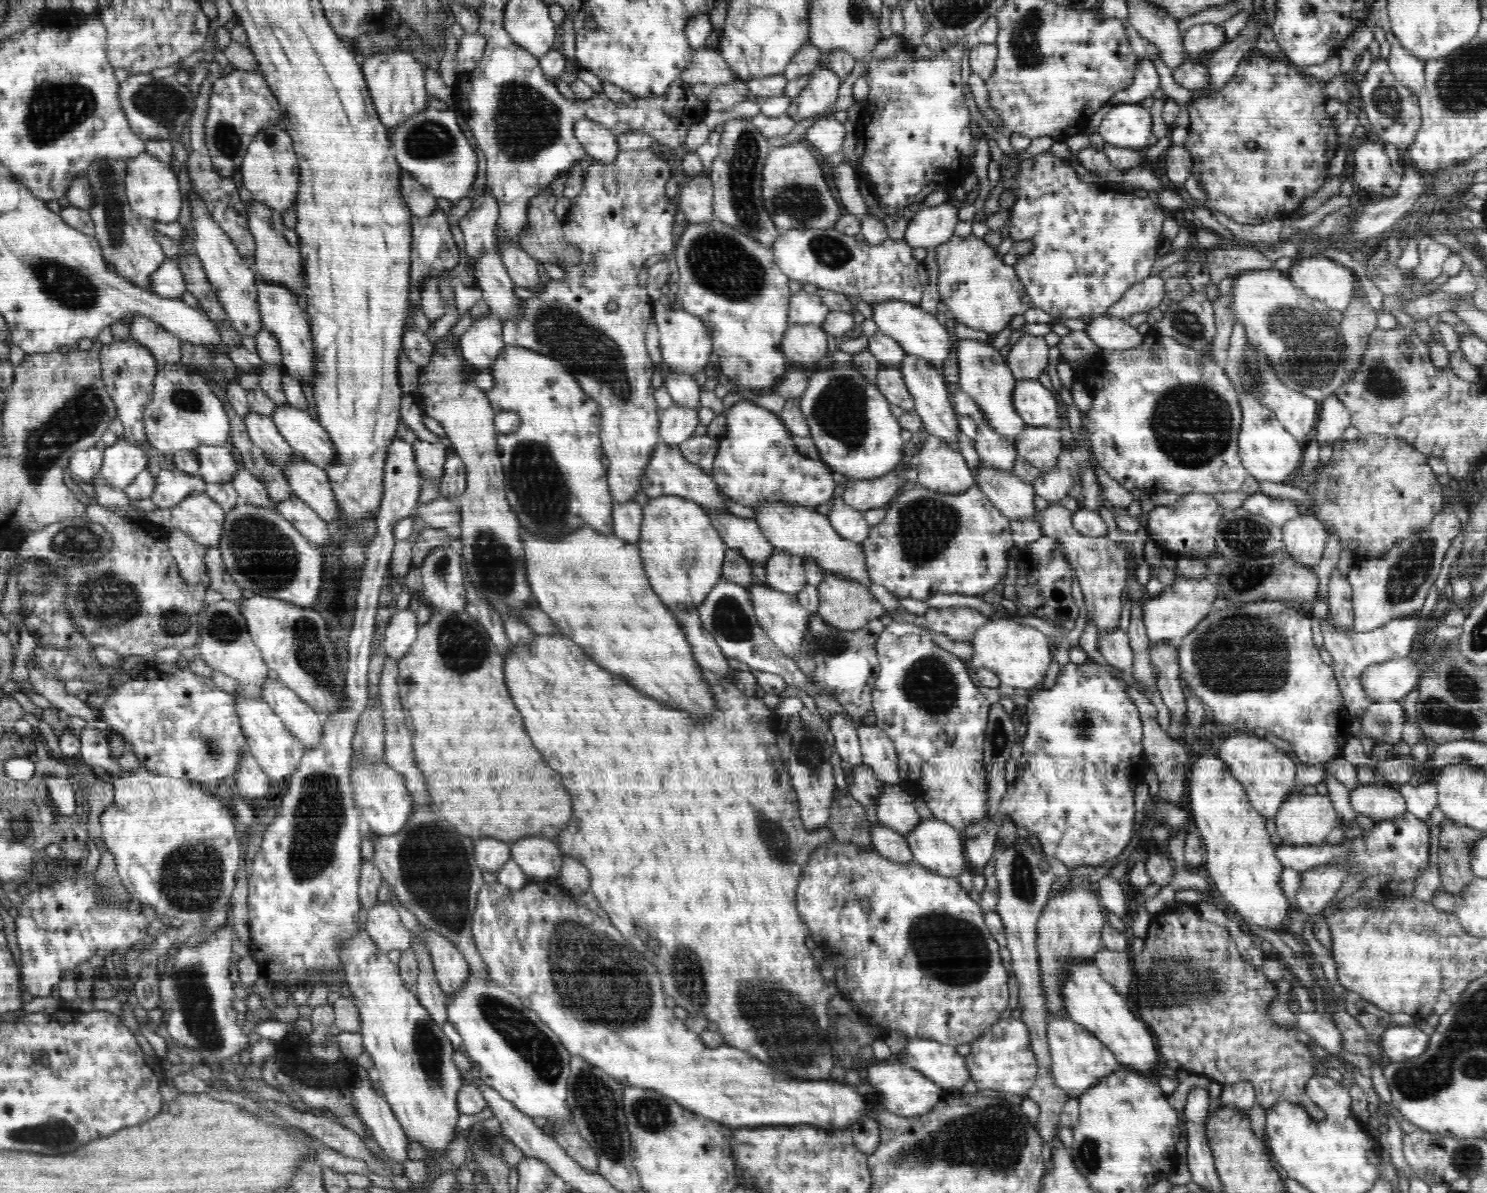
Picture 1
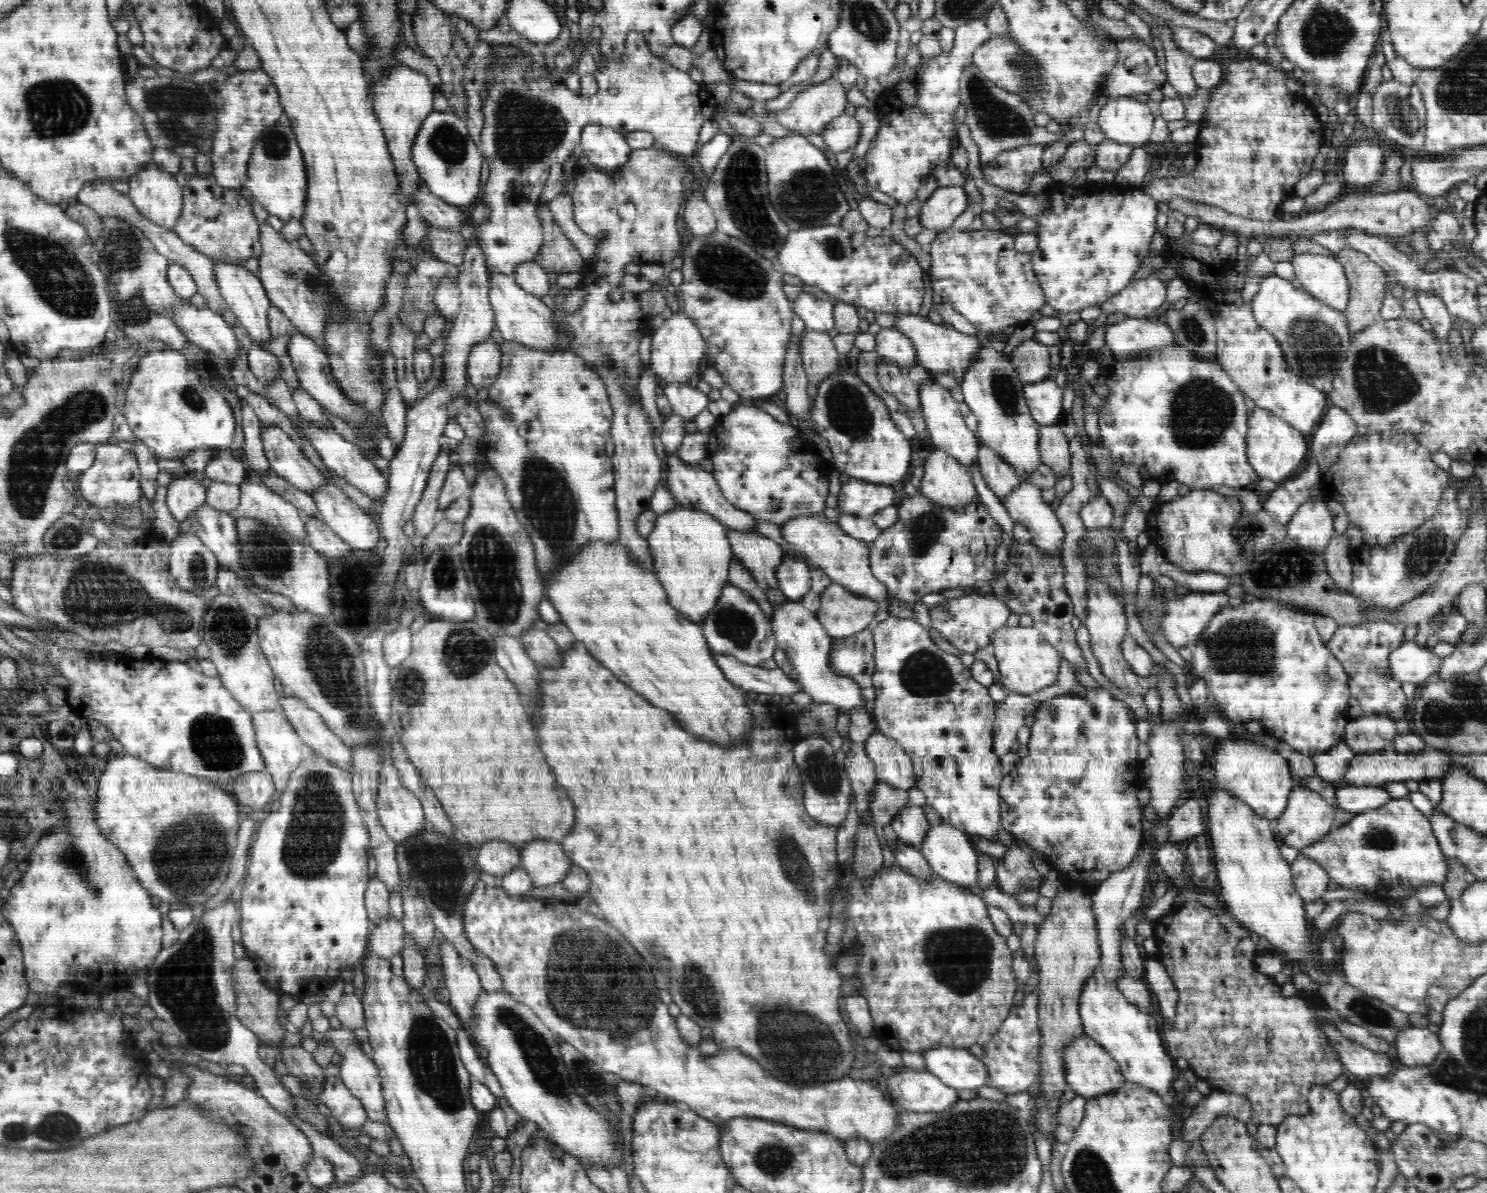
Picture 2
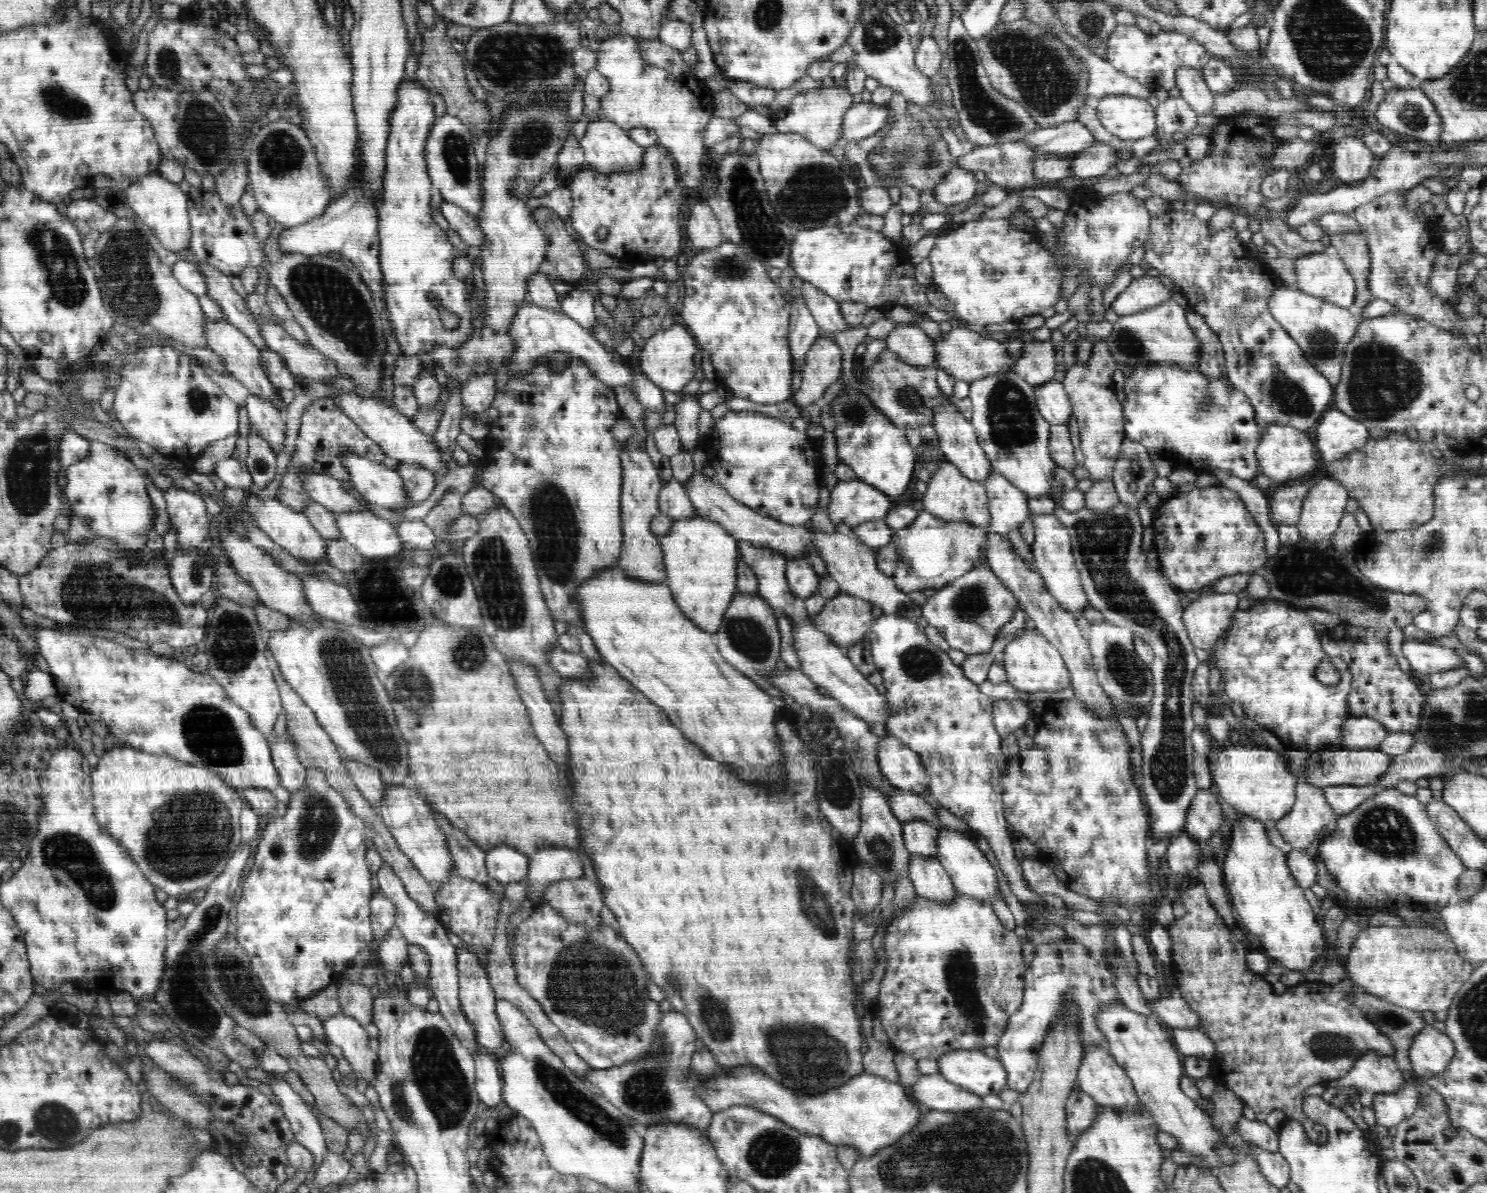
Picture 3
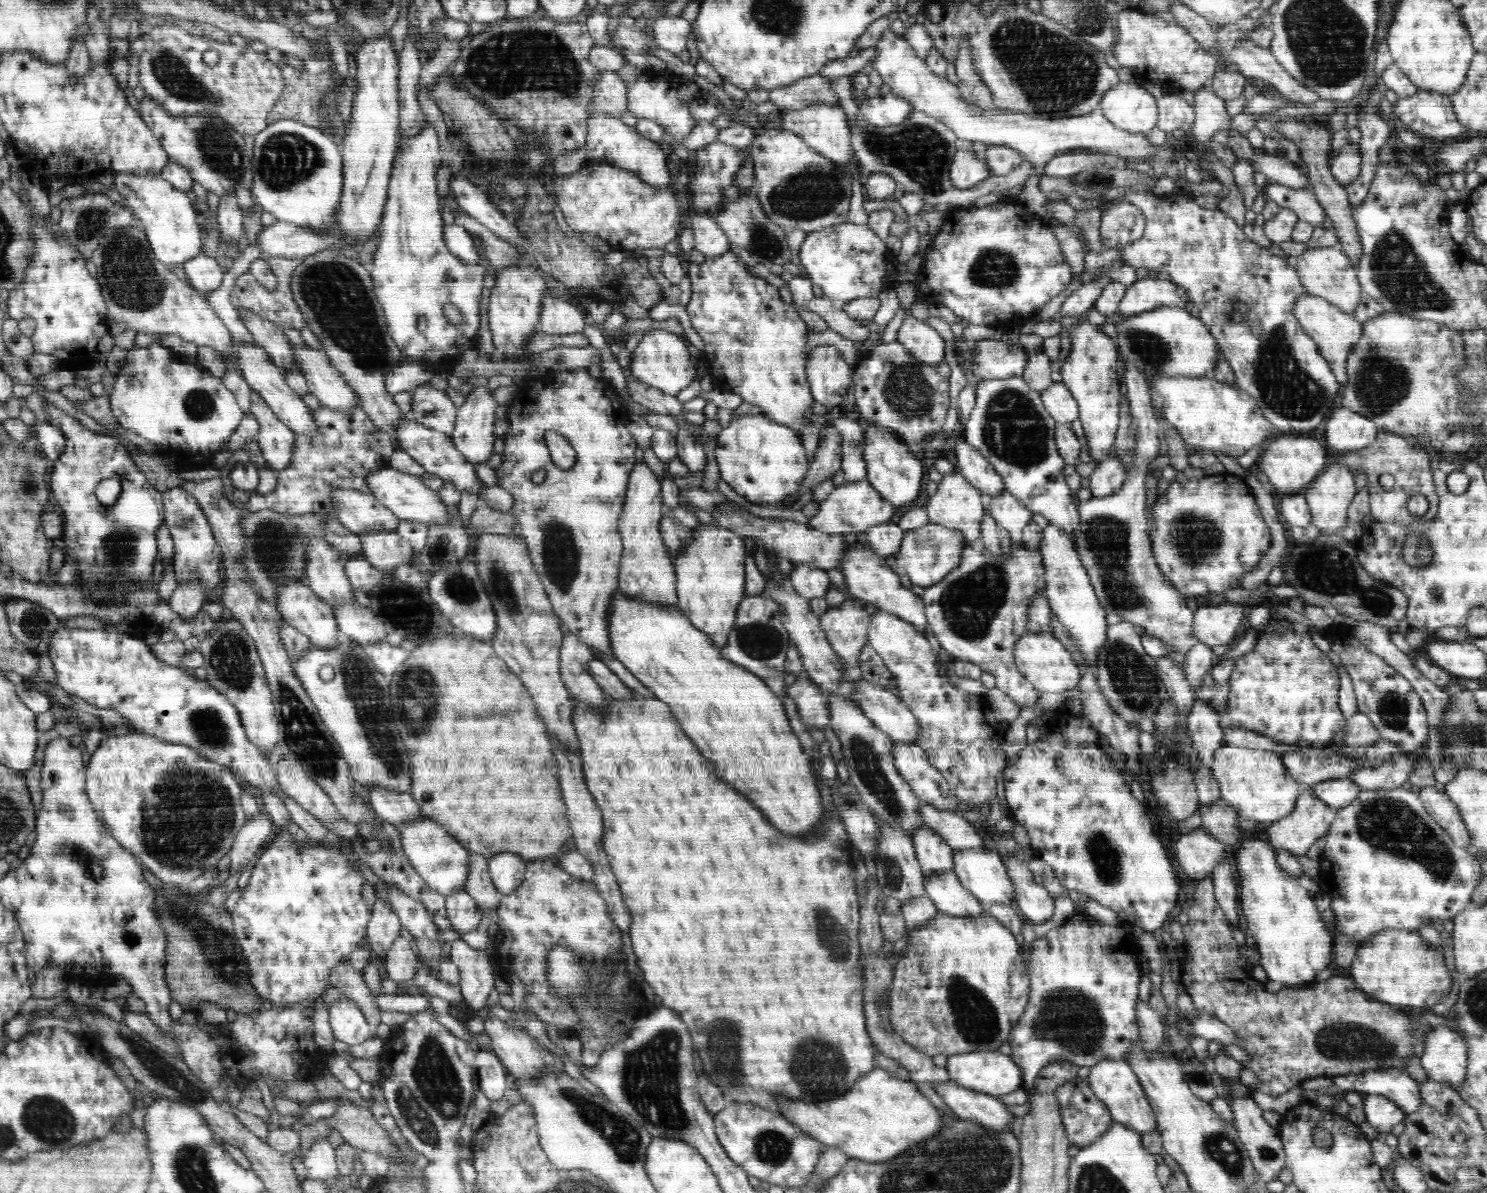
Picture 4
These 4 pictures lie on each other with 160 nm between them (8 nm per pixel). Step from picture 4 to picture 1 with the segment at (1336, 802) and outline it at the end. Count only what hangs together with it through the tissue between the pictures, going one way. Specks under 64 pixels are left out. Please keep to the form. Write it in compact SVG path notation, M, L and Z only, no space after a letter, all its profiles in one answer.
M1382 784L1357 786L1350 792L1350 803L1357 813L1369 816L1371 821L1374 822L1392 821L1408 811L1405 798L1401 795L1401 792Z

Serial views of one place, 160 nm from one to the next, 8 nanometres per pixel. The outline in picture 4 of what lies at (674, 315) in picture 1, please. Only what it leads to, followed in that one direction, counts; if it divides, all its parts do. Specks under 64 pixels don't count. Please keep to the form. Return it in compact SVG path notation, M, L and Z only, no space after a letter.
M664 329L646 332L638 347L631 353L631 365L627 368L644 385L676 396L680 390L692 384L696 373L694 362L690 360L688 353L689 347L682 339L682 335Z

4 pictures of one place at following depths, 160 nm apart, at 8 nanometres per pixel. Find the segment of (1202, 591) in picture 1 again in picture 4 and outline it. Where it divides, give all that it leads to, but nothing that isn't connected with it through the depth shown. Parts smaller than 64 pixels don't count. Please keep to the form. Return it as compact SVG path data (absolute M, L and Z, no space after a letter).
M1227 601L1198 608L1193 620L1194 636L1212 647L1234 644L1246 623L1243 606Z

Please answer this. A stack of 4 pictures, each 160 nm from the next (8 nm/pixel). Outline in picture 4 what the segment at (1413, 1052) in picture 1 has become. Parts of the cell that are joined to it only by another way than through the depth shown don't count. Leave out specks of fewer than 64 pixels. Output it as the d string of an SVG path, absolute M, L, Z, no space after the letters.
M1445 1025L1434 1027L1418 1058L1431 1080L1455 1091L1466 1082L1468 1047L1459 1032Z

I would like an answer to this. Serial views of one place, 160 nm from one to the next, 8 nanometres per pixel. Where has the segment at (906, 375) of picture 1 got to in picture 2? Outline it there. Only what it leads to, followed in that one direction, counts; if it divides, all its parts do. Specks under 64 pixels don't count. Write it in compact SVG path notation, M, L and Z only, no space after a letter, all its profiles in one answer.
M935 378L926 379L920 385L920 402L922 416L927 424L927 430L933 444L938 449L952 455L966 469L971 470L972 465L977 464L979 439L976 431L967 427L961 412L959 411L959 402L954 400L951 392L940 385Z

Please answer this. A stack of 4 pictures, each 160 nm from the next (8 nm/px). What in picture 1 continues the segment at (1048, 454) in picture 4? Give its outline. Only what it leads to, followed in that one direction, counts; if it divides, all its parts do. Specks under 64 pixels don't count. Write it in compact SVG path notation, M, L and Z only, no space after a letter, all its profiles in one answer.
M962 339L958 343L957 350L958 388L972 397L974 404L980 407L980 411L988 419L988 425L992 426L996 432L1008 437L1010 443L1015 446L1015 438L1026 427L1026 424L1015 411L1013 405L1013 392L1017 380L1007 365L1006 359L993 346L988 346L988 344L978 340Z

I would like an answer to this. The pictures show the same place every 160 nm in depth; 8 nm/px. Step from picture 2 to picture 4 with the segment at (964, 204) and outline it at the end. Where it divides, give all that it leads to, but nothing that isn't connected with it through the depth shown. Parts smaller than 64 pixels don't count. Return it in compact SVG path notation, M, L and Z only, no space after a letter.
M971 148L970 151L956 151L949 170L954 188L972 188L986 180L989 172L987 163L982 163Z

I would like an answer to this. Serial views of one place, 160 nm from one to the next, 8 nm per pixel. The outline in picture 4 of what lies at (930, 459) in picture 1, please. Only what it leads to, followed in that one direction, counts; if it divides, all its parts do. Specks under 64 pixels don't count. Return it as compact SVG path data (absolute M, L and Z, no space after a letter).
M958 471L943 475L942 480L937 484L935 494L928 499L924 509L927 511L930 523L959 530L967 543L981 539L981 524L985 512L982 494Z

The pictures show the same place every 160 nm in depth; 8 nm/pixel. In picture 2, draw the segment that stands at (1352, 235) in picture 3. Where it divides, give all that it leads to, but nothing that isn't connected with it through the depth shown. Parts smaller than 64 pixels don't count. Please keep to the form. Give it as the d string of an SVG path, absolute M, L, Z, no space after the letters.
M1349 246L1340 250L1336 257L1343 264L1349 280L1349 303L1345 315L1351 339L1352 334L1372 326L1374 322L1381 319L1380 308L1382 308L1383 298L1387 294L1388 276L1375 262L1370 260L1369 256Z

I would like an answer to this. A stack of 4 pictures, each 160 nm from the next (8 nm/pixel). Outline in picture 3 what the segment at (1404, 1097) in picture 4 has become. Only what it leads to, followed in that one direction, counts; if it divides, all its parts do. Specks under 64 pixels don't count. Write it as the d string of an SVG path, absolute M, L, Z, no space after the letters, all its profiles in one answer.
M1366 1052L1362 1058L1356 1058L1354 1066L1342 1076L1331 1082L1330 1087L1338 1087L1342 1090L1349 1090L1354 1087L1359 1090L1372 1091L1375 1094L1386 1094L1386 1092L1398 1092L1406 1086L1405 1078L1402 1077L1402 1070L1398 1067L1393 1056L1383 1056L1378 1052Z

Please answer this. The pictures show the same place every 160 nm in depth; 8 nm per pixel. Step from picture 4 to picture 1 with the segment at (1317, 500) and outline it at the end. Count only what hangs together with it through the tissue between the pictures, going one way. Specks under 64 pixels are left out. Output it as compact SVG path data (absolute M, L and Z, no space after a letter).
M1301 512L1296 518L1288 519L1281 531L1283 548L1294 562L1308 568L1320 563L1329 532L1317 516Z

